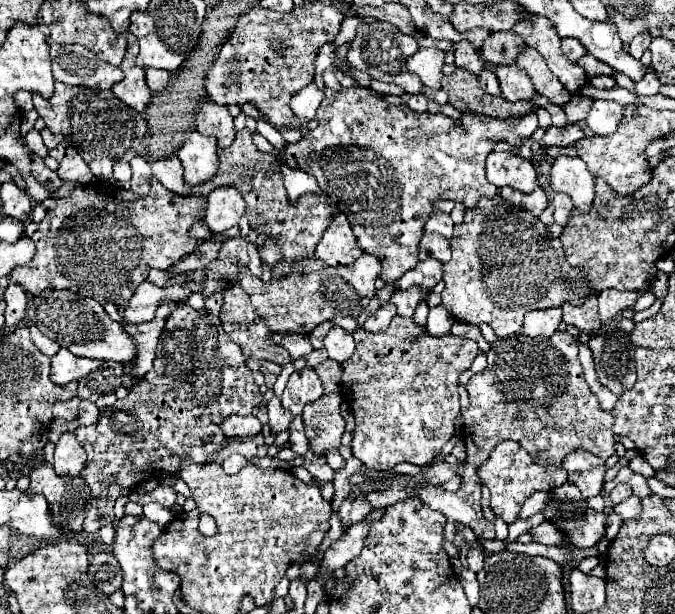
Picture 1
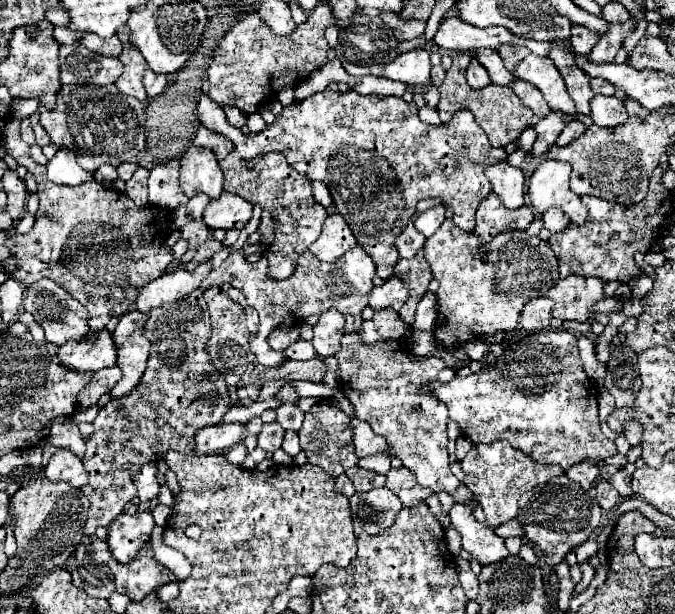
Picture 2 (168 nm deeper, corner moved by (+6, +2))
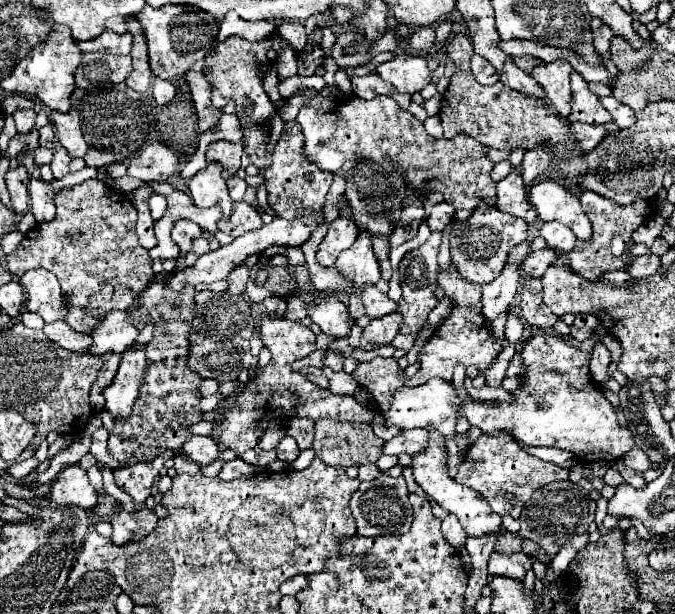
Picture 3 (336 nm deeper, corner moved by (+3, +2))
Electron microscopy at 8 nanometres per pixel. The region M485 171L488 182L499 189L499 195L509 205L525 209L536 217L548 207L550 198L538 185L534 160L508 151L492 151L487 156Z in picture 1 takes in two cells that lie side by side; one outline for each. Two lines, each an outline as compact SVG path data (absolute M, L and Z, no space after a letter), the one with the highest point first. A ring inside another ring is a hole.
M494 152L487 156L486 178L498 189L510 186L521 193L532 193L537 182L534 160L521 158L512 152Z
M536 185L532 193L521 193L521 190L506 186L499 189L499 195L501 198L505 198L505 201L508 201L509 205L525 209L536 217L540 217L540 213L544 211L550 203L550 198L547 197L539 185Z

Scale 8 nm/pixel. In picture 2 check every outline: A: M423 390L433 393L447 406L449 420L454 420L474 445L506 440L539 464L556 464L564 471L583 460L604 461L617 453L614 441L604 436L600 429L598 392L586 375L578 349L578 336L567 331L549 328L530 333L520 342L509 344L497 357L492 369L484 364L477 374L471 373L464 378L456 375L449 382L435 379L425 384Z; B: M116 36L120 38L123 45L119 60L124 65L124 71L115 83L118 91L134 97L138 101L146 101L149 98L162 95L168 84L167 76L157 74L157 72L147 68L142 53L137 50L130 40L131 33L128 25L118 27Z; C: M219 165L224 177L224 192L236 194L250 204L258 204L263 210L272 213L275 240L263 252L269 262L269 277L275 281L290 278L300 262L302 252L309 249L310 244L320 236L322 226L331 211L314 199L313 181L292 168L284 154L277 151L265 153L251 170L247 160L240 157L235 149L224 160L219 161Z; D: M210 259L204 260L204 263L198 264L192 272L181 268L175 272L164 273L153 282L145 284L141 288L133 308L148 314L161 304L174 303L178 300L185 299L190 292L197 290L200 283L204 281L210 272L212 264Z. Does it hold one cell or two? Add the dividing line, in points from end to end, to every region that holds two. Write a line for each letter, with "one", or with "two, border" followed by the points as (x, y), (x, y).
A: one
B: two, border (147, 68), (142, 76), (142, 83), (149, 97)
C: one
D: one

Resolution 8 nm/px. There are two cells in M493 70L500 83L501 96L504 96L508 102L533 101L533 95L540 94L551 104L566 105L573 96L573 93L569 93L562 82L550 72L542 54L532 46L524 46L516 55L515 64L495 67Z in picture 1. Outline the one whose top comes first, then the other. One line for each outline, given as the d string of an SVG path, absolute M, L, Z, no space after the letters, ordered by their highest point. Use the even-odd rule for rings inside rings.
M524 46L516 55L516 66L528 74L537 94L545 96L551 104L566 105L573 93L565 89L562 82L550 72L544 57L536 48Z
M510 64L495 67L493 70L500 83L501 96L504 96L508 102L533 101L533 95L537 94L537 92L524 69L519 68L516 64Z

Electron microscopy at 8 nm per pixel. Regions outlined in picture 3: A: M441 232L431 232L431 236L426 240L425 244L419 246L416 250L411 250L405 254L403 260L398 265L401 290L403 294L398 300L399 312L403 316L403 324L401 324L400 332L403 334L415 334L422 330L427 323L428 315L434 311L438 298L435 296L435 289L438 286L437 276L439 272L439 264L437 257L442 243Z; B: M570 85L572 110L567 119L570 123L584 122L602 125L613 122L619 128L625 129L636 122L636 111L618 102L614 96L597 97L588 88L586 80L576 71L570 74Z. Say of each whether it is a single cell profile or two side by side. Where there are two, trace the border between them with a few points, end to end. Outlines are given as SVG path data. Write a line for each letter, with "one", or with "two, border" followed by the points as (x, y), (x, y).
A: one
B: two, border (600, 97), (600, 103), (611, 116), (612, 121)

